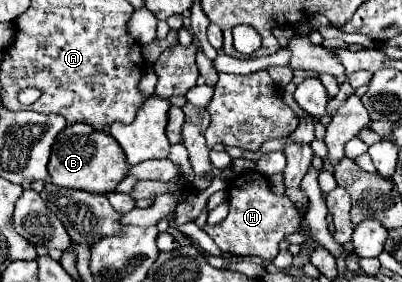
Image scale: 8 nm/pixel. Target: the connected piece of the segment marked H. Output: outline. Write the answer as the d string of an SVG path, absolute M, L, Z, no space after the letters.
M255 170L237 176L231 184L231 206L229 214L217 226L205 226L203 230L211 234L215 244L233 256L259 256L263 260L273 260L279 252L279 242L285 236L301 228L301 214L295 210L287 196L277 196L271 192L267 178Z

